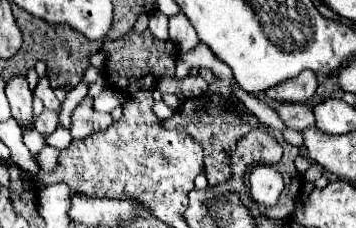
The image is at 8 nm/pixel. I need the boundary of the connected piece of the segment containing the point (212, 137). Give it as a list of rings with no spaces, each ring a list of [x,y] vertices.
[[[201,95],[201,97],[191,97],[191,99],[185,99],[183,105],[179,107],[179,111],[161,121],[161,125],[165,129],[177,129],[181,133],[187,133],[191,135],[201,147],[203,147],[203,153],[205,153],[205,175],[209,179],[209,185],[217,185],[217,183],[223,183],[231,177],[231,155],[233,155],[233,149],[235,149],[235,141],[241,139],[241,135],[249,133],[251,129],[259,127],[259,119],[253,115],[253,113],[247,113],[247,109],[237,109],[229,111],[229,107],[217,107],[213,103],[213,99],[209,95]]]

